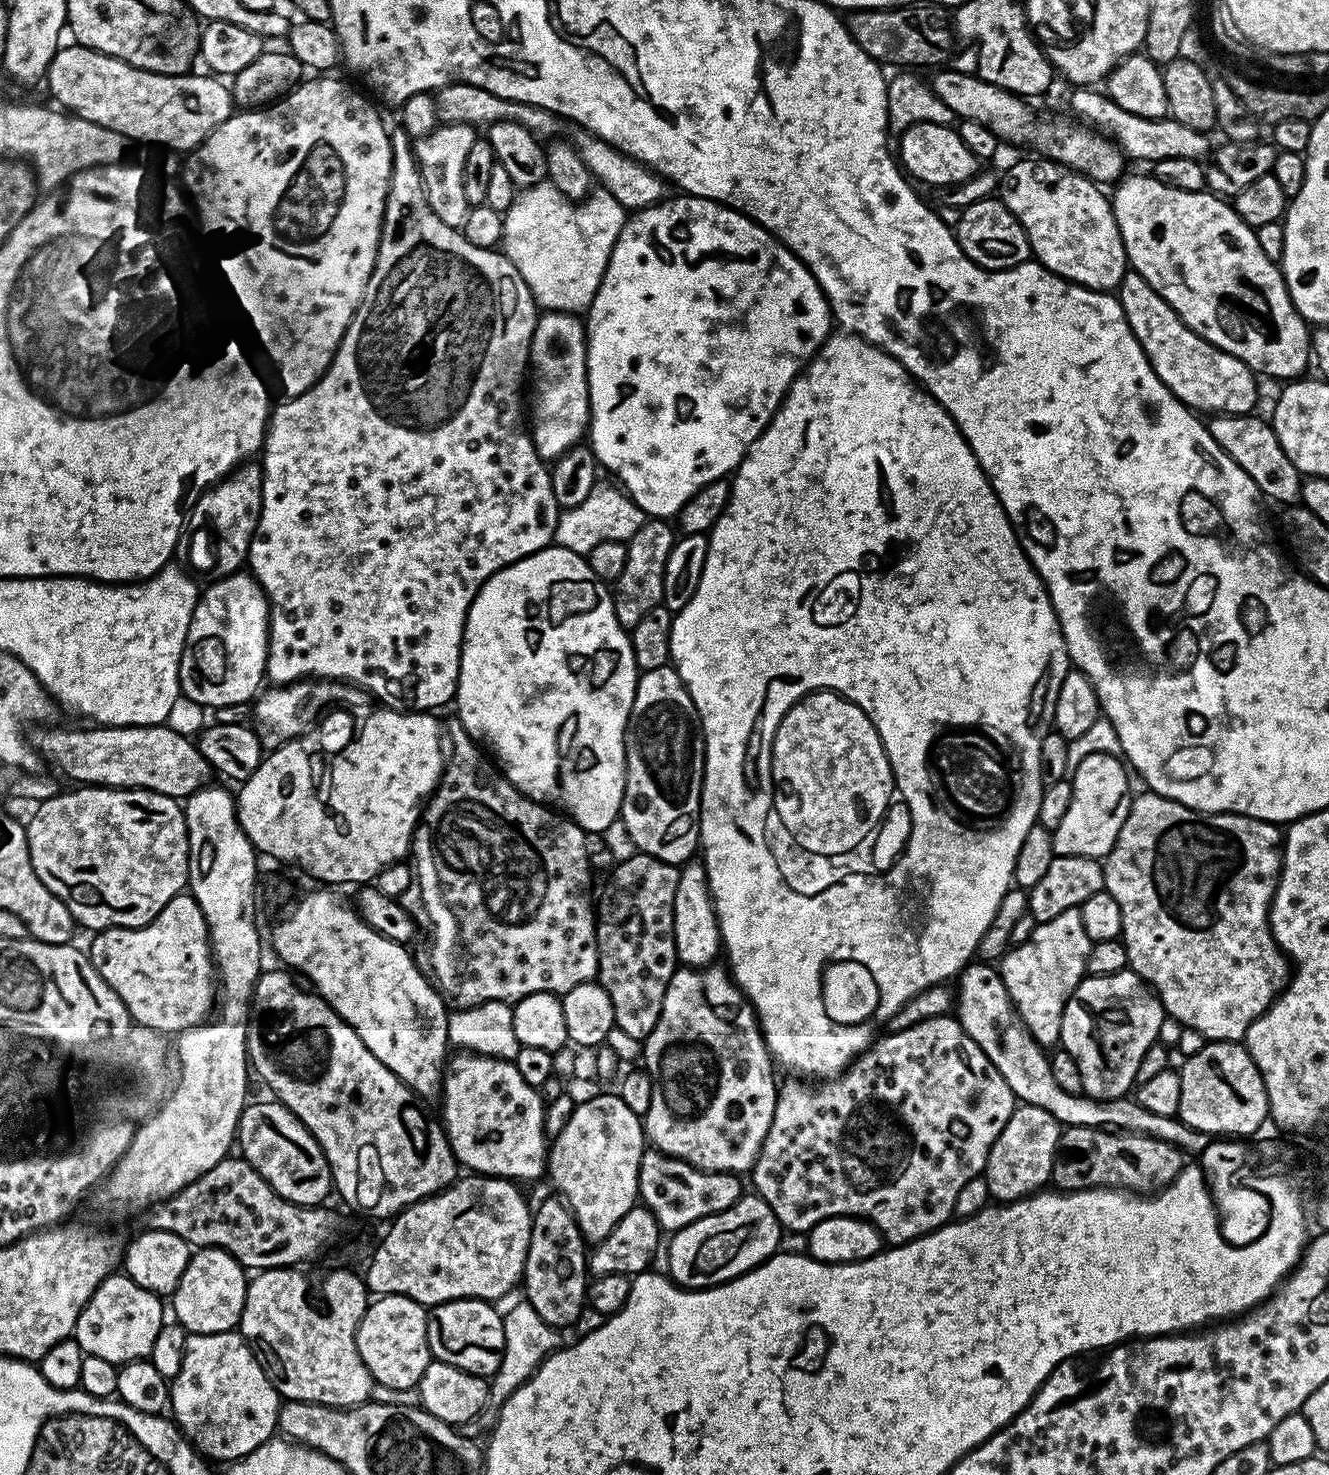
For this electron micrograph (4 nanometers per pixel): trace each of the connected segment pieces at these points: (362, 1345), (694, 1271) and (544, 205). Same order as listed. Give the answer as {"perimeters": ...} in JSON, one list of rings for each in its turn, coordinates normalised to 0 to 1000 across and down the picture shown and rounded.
{"perimeters":[[[[284,878],[274,889],[272,896],[268,902],[269,918],[275,923],[281,936],[289,941],[304,944],[315,939],[321,926],[326,921],[322,914],[322,889],[320,885],[305,879]]],[[[558,810],[552,818],[543,820],[539,825],[524,827],[519,831],[505,836],[503,841],[506,841],[501,843],[502,864],[513,873],[536,873],[538,871],[546,871],[585,851],[588,837],[585,826],[573,812]]],[[[409,123],[392,128],[378,147],[378,169],[393,186],[404,208],[431,213],[442,211],[473,142],[455,127],[448,127],[439,136],[431,136]]]]}

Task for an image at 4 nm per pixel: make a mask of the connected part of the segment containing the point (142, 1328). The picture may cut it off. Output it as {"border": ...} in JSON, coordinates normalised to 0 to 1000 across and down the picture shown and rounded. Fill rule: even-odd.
{"border":[[[96,864],[81,865],[74,872],[74,875],[71,875],[68,883],[65,883],[57,897],[56,907],[60,911],[60,915],[65,919],[80,921],[80,923],[88,926],[97,925],[99,922],[107,922],[114,920],[116,907],[119,907],[119,902],[125,897],[123,887],[125,889],[125,884],[121,879],[104,872]]]}

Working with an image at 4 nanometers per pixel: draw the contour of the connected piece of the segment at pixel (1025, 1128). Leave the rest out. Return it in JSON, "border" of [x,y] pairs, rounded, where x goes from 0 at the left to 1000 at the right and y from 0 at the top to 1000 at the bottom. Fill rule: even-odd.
{"border":[[[774,748],[765,750],[760,761],[757,761],[757,763],[754,763],[754,769],[751,769],[751,772],[745,777],[745,782],[742,785],[742,791],[739,797],[743,805],[744,812],[749,815],[761,815],[769,814],[772,811],[783,807],[791,801],[792,788],[798,767],[799,763],[792,757],[787,755],[787,753],[781,753],[781,750]]]}

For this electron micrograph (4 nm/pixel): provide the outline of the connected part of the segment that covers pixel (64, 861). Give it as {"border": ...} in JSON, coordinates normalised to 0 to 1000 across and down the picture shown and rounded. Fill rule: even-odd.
{"border":[[[57,533],[55,535],[55,537],[46,536],[42,540],[28,544],[26,548],[27,551],[22,556],[20,556],[21,576],[29,595],[32,595],[33,600],[50,614],[61,630],[106,629],[116,625],[116,622],[119,622],[119,620],[125,614],[125,612],[128,612],[128,609],[136,607],[141,601],[141,563],[138,557],[138,547],[126,540],[123,540],[118,537],[109,537],[107,534]]]}

